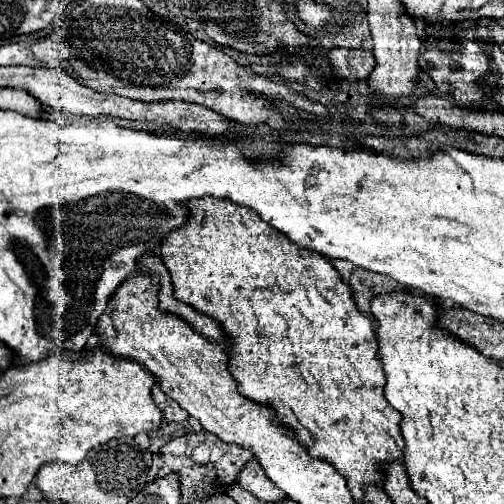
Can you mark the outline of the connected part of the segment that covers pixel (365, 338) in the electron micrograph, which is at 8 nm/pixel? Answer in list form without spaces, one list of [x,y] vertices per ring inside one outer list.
[[[204,196],[204,198],[196,198],[196,200],[188,202],[188,224],[184,228],[176,228],[176,232],[170,232],[164,238],[164,244],[160,244],[160,258],[172,276],[174,296],[180,302],[190,304],[194,310],[218,320],[224,326],[224,332],[230,336],[230,340],[232,340],[230,348],[228,348],[230,372],[238,382],[238,392],[258,404],[272,404],[272,408],[276,410],[276,420],[280,420],[280,424],[286,424],[296,434],[298,442],[308,448],[310,456],[332,462],[332,466],[346,478],[348,488],[356,502],[362,500],[364,484],[380,486],[382,484],[380,464],[384,464],[388,460],[398,460],[404,454],[404,438],[402,438],[400,426],[398,426],[402,416],[384,398],[386,374],[378,360],[378,342],[376,342],[372,324],[364,314],[358,312],[354,298],[352,298],[352,290],[342,282],[342,276],[328,262],[328,258],[316,256],[316,252],[308,252],[304,248],[296,248],[296,244],[292,244],[288,240],[288,236],[284,236],[280,230],[272,228],[270,224],[266,224],[252,208],[244,208],[244,206],[232,204],[230,200],[220,200],[220,198],[212,198],[212,196]]]

